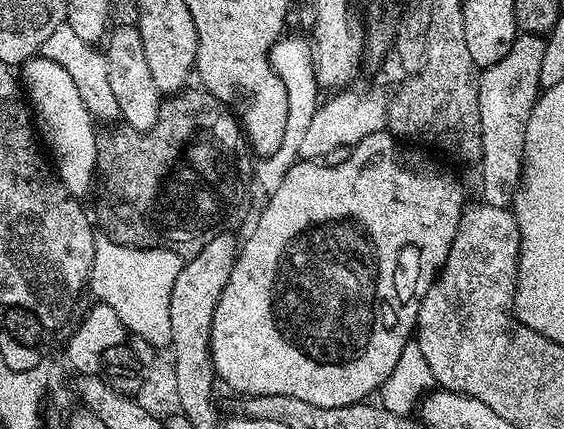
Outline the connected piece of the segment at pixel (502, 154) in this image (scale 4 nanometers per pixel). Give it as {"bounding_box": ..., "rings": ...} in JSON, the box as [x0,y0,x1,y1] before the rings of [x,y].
{"bounding_box":[477,32,546,208],"rings":[[[521,32],[515,38],[511,50],[490,68],[480,69],[477,77],[479,90],[479,122],[481,123],[485,164],[479,169],[481,196],[484,203],[509,208],[513,195],[521,185],[523,146],[527,138],[527,122],[531,110],[537,105],[537,97],[543,89],[540,84],[542,59],[546,37]]]}

